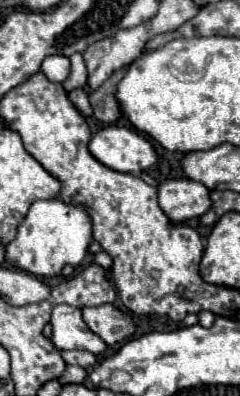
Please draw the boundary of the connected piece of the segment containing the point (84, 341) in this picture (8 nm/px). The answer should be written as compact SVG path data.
M69 304L55 306L51 314L51 326L53 326L53 344L59 352L77 348L101 354L107 350L107 344L87 328L79 308L73 308Z

